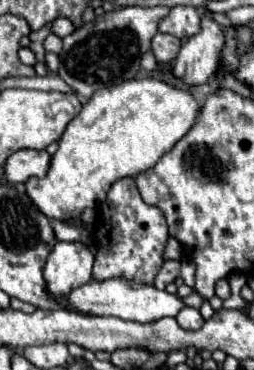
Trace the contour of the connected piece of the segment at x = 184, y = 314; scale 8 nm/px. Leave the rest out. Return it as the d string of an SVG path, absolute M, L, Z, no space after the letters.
M184 307L178 315L176 315L176 321L182 329L186 331L196 331L200 329L200 325L204 325L204 319L200 317L200 311L194 309L194 307Z

